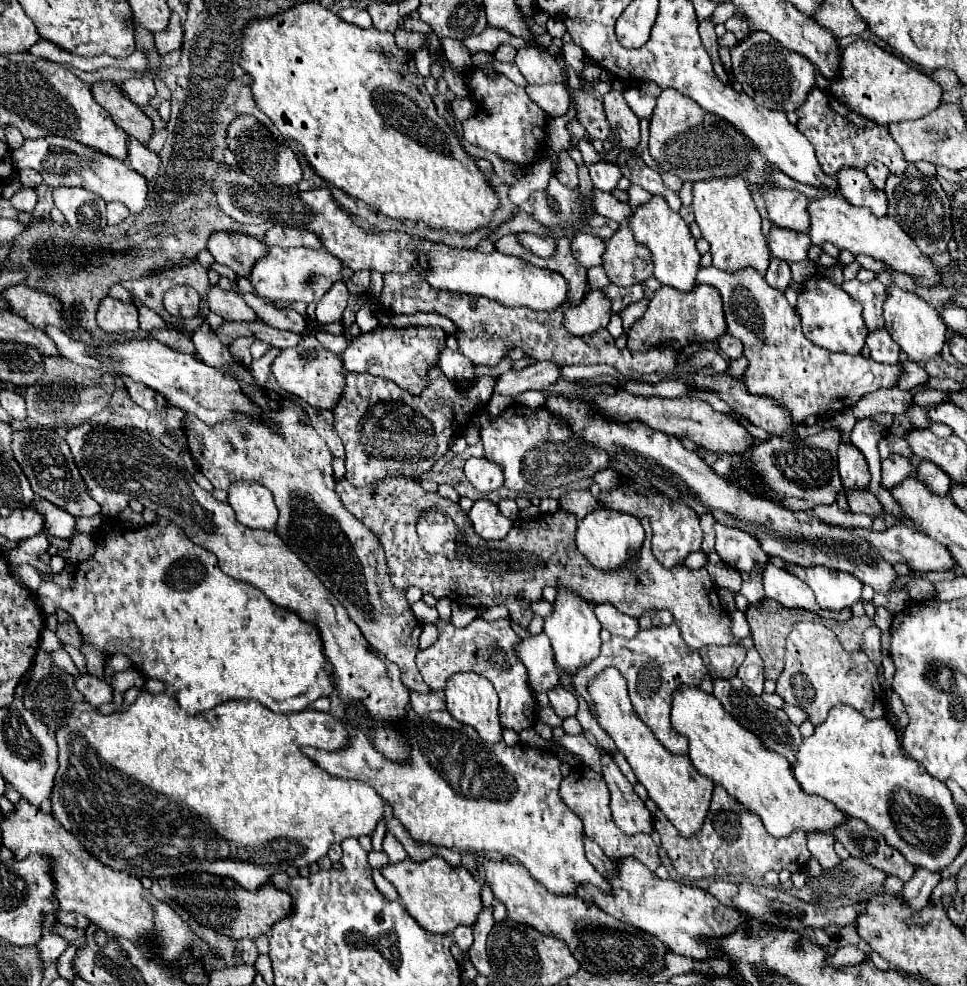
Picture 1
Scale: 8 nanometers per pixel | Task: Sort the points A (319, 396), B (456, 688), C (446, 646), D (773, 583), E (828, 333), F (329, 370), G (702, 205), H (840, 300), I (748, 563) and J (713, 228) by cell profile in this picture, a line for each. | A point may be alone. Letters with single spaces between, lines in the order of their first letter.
A F
B
C
D
E H
G J
I

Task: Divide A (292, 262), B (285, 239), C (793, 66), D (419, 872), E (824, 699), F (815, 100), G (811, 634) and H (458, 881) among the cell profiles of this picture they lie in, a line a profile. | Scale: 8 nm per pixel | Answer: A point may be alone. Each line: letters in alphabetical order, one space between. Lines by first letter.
A
B
C
D H
E G
F

